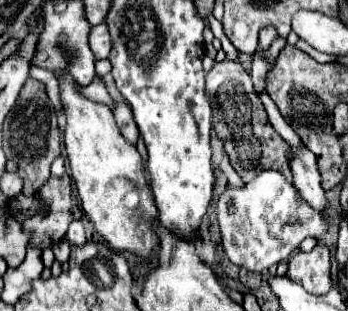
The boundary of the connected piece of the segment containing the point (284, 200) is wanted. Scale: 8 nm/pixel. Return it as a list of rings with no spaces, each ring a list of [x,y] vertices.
[[[262,170],[242,188],[228,186],[216,204],[222,246],[232,264],[266,274],[272,266],[286,262],[308,236],[320,240],[328,232],[326,212],[308,206],[302,194],[278,170]]]

